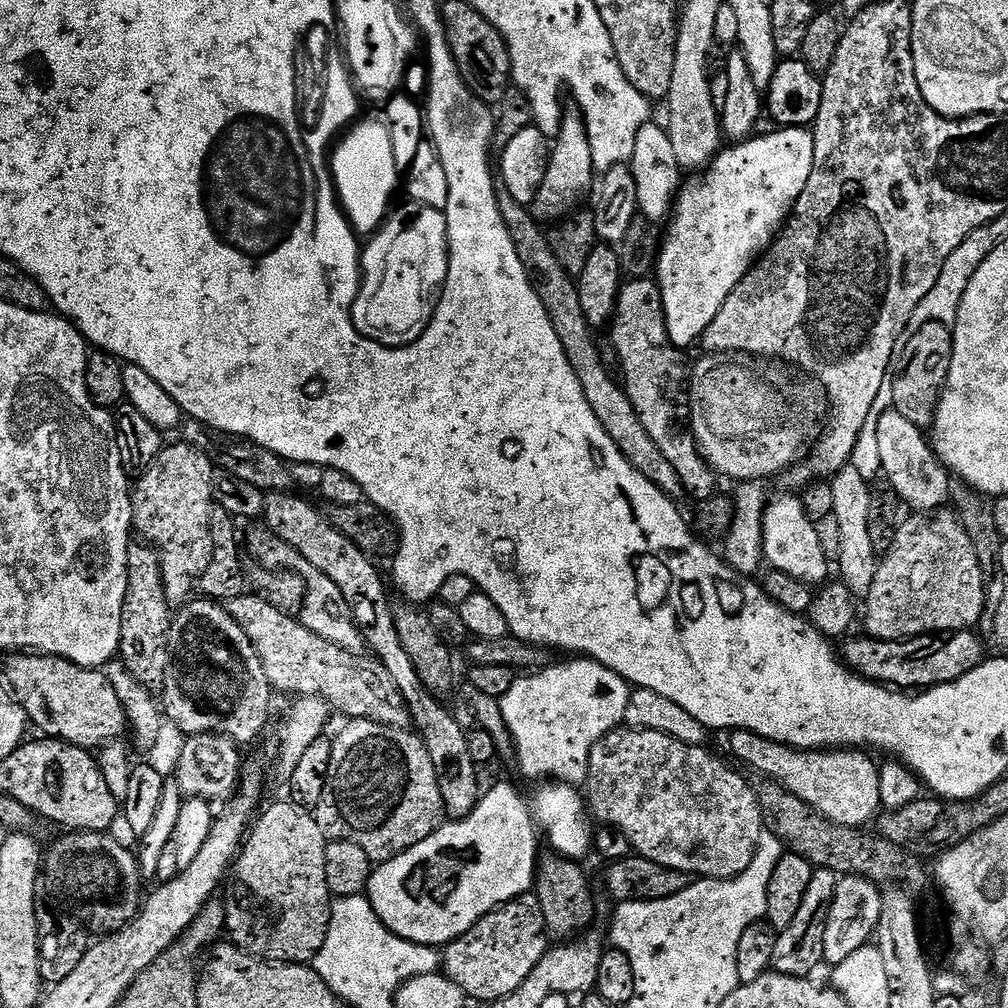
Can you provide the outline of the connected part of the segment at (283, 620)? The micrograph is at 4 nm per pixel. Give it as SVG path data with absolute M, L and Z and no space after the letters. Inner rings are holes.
M245 594L229 600L226 607L233 622L242 626L246 638L250 638L250 642L255 646L256 654L260 657L260 666L277 693L296 692L292 694L318 696L328 704L329 709L336 711L337 708L344 718L373 720L379 724L388 724L392 728L403 728L409 723L410 717L404 707L402 694L396 683L385 675L385 670L378 660L364 654L344 652L338 646L326 642L326 638L318 638L318 634L306 630L306 626L300 623L299 619L277 608L275 603L263 595L255 595Z

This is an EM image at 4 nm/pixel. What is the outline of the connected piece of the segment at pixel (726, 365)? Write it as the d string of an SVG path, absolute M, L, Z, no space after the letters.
M713 352L704 354L704 357L697 364L695 361L694 367L690 372L690 403L692 406L690 431L694 434L696 445L700 448L700 453L702 453L709 468L719 477L723 479L724 477L730 478L736 480L735 482L758 482L784 470L785 472L789 471L805 459L810 446L815 445L816 441L820 439L822 435L822 416L820 420L821 393L816 391L817 393L808 392L805 396L792 396L796 392L796 380L787 370L789 371L783 363L777 362L775 359L752 356L748 352Z

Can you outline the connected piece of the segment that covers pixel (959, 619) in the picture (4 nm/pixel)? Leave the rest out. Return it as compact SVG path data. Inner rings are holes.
M940 510L935 514L912 514L899 525L897 537L882 559L876 565L876 577L866 597L866 608L862 610L862 620L864 616L863 631L867 635L875 636L878 640L907 640L913 636L927 636L929 634L947 634L949 632L962 632L975 629L976 623L983 618L986 613L984 602L984 571L978 562L978 554L974 550L974 542L970 542L970 534L966 534L964 527L960 525L959 519L951 511Z

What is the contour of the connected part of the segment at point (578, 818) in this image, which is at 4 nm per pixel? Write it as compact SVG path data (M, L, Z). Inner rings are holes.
M548 782L541 788L544 789L533 798L531 808L527 798L514 785L496 784L481 795L478 806L474 806L466 818L441 824L434 834L418 842L418 846L379 865L368 879L366 895L380 921L394 934L415 944L447 946L470 931L495 908L531 893L538 867L536 820L548 831L556 847L553 849L559 855L567 856L569 860L583 861L583 856L594 848L594 824L585 797L581 793L579 796L575 787L559 782Z

